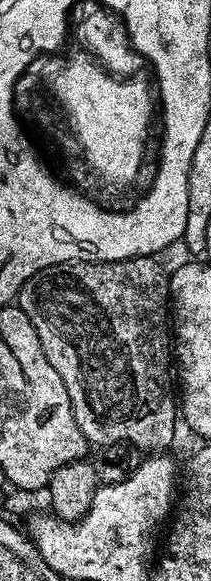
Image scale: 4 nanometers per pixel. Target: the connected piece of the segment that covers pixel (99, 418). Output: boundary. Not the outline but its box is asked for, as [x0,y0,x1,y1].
[16,255,180,453]

